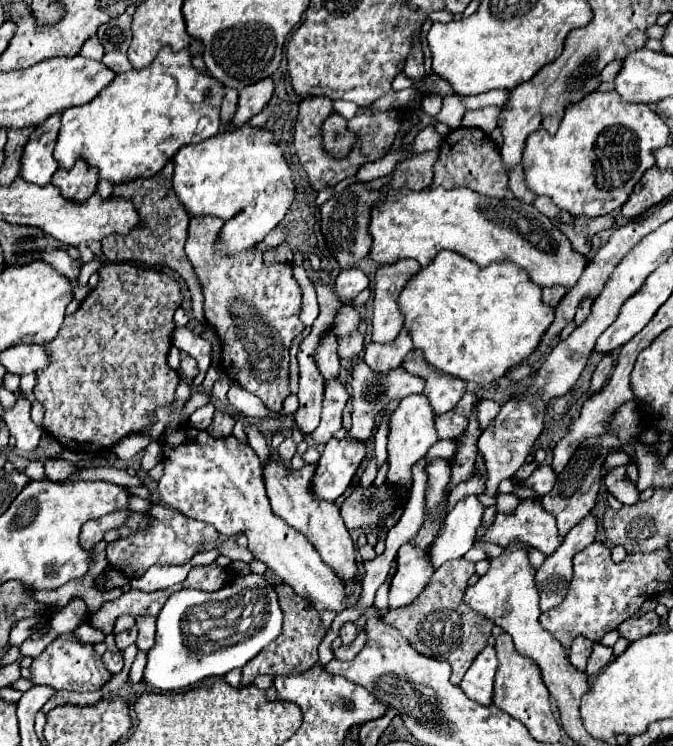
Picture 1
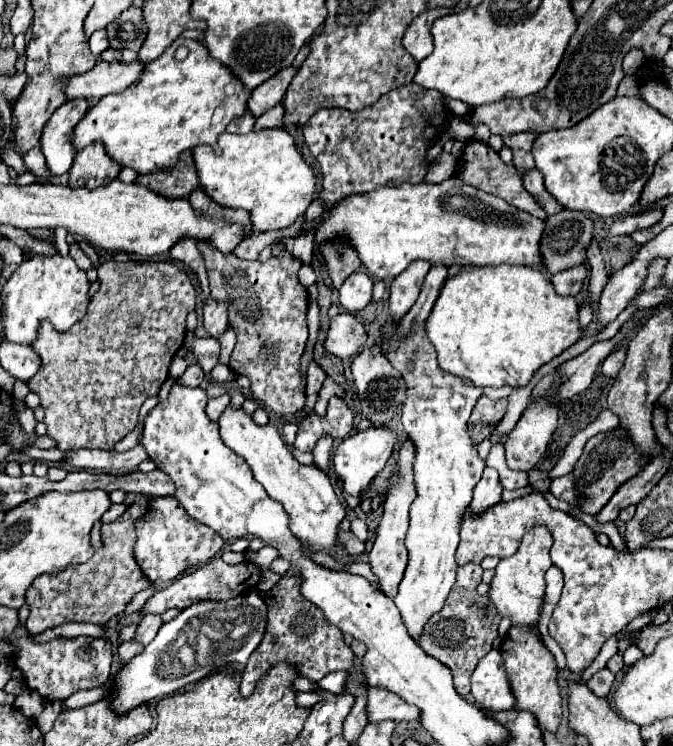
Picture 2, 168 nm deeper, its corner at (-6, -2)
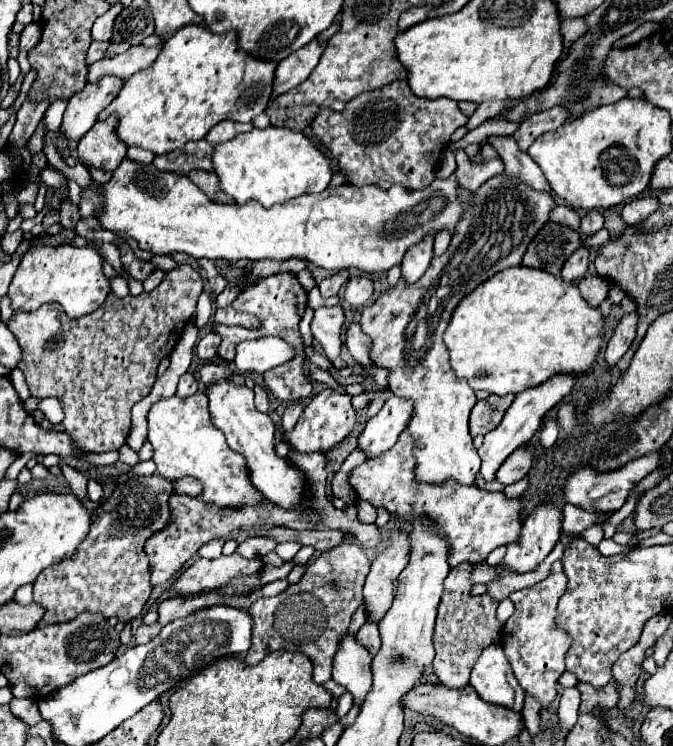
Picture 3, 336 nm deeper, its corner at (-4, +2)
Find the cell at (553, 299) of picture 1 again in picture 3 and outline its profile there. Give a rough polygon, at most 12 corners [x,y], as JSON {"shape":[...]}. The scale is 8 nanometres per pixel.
{"shape":[[578,248],[562,266],[562,280],[578,282],[588,270],[588,250]]}

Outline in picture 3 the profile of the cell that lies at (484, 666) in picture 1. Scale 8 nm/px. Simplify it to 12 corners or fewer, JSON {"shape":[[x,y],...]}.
{"shape":[[500,644],[482,650],[470,686],[490,704],[522,712],[520,688]]}

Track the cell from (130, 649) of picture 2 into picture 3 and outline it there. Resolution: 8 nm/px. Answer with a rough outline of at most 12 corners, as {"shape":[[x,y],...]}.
{"shape":[[160,624],[140,626],[134,634],[136,644],[150,642],[158,632]]}

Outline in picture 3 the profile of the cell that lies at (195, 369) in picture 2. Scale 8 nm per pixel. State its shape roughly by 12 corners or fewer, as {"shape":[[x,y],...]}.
{"shape":[[190,372],[180,376],[178,396],[190,396],[198,382]]}

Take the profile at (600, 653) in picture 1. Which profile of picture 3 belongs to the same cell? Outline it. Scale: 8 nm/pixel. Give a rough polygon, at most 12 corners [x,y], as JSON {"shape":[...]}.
{"shape":[[610,680],[602,688],[580,682],[580,712],[614,708],[620,686]]}

